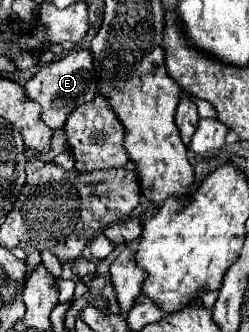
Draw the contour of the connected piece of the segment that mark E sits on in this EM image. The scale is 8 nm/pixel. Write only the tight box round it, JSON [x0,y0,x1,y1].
[24,49,98,129]

